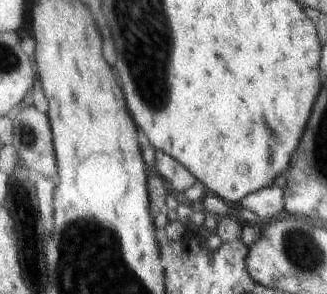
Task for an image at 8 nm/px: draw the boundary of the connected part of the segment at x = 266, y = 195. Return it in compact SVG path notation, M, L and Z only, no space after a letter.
M275 185L266 189L251 193L240 203L255 214L258 214L264 221L279 216L286 209L285 188Z

